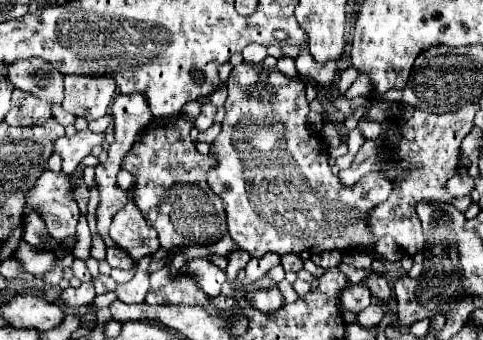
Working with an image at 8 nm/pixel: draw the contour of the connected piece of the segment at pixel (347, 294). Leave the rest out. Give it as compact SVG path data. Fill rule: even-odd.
M349 285L341 297L339 297L339 303L345 307L345 309L351 309L351 311L361 311L365 307L369 307L371 303L371 293L365 285Z

